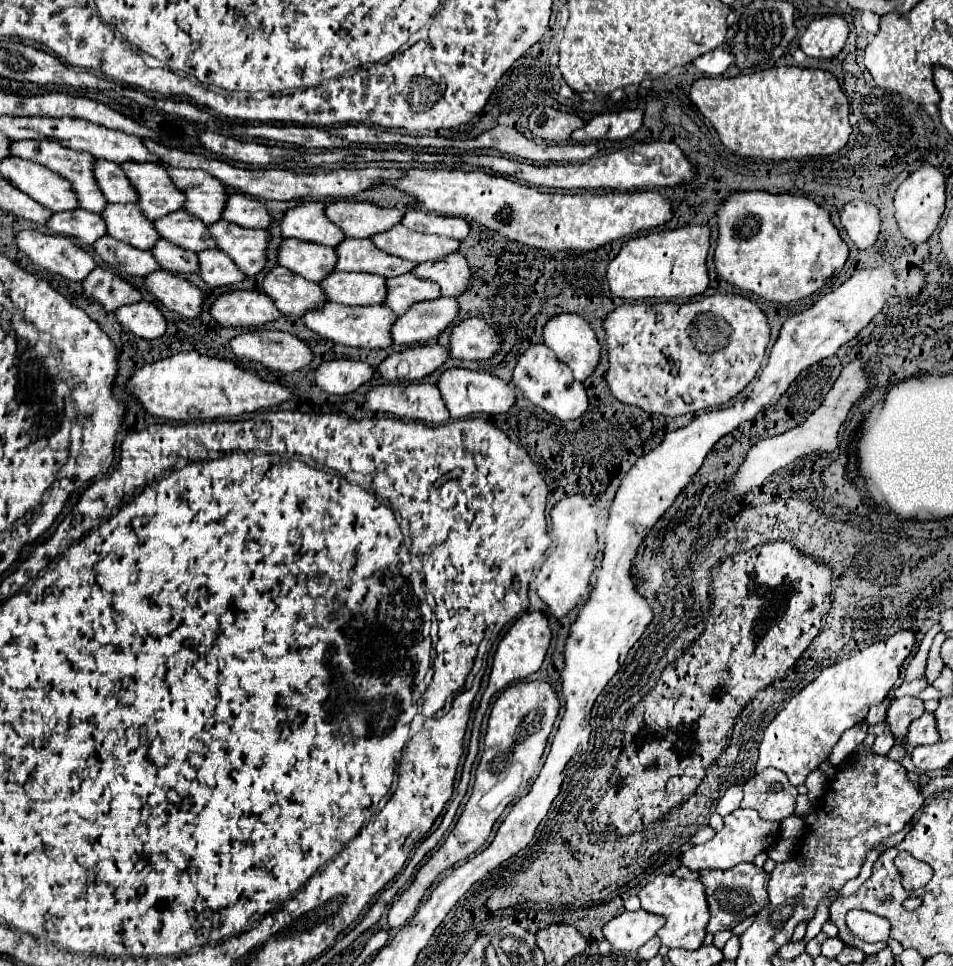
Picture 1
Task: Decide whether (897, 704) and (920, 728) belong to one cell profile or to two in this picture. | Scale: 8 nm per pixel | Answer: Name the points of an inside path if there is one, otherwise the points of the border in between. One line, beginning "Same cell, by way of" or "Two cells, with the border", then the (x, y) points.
Two cells, with the border (905, 741), (909, 725), (911, 725), (911, 723), (915, 721), (915, 719), (918, 719), (924, 712), (926, 712)

